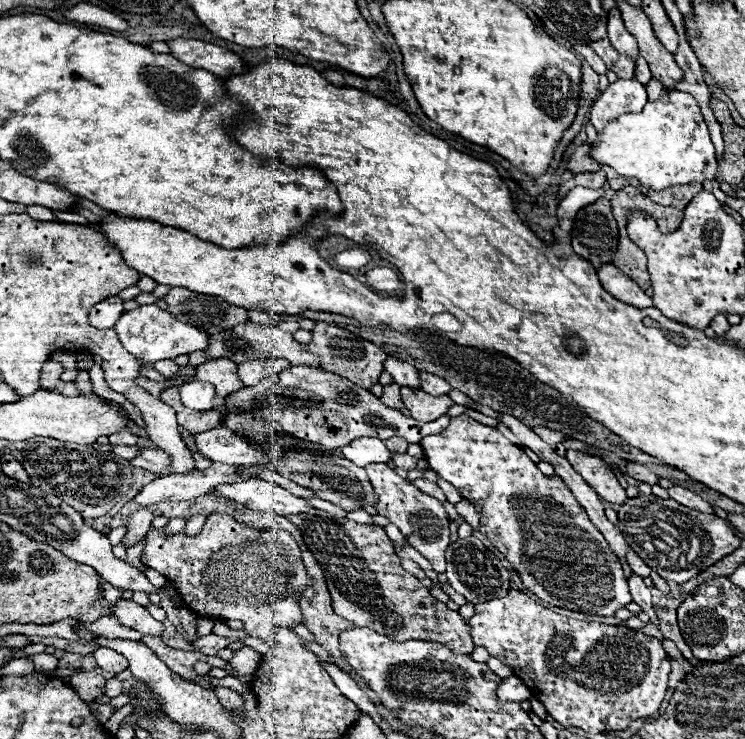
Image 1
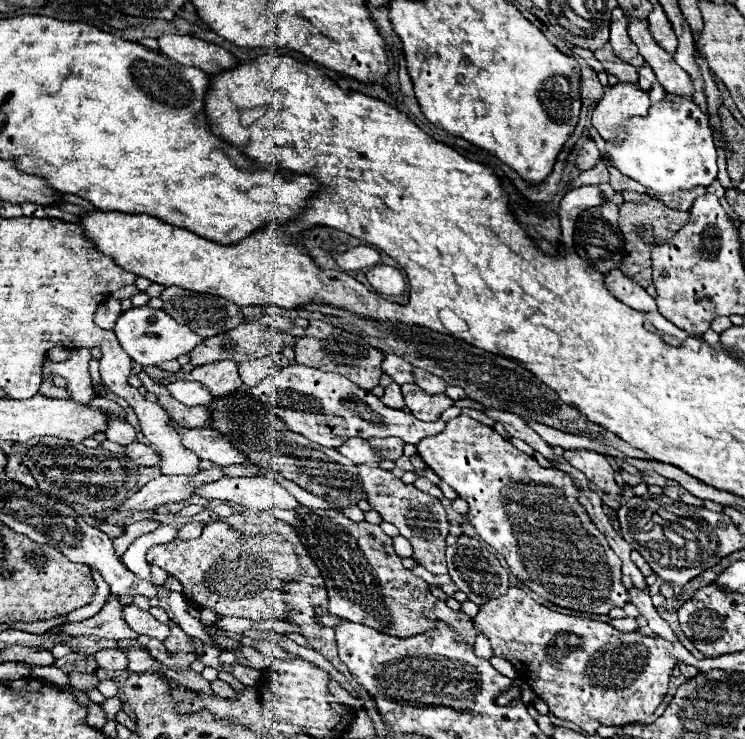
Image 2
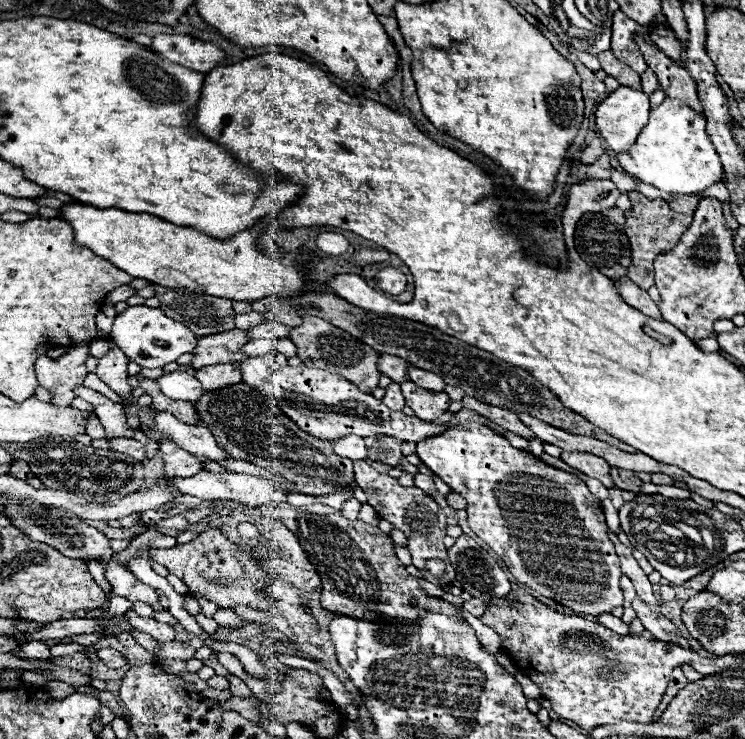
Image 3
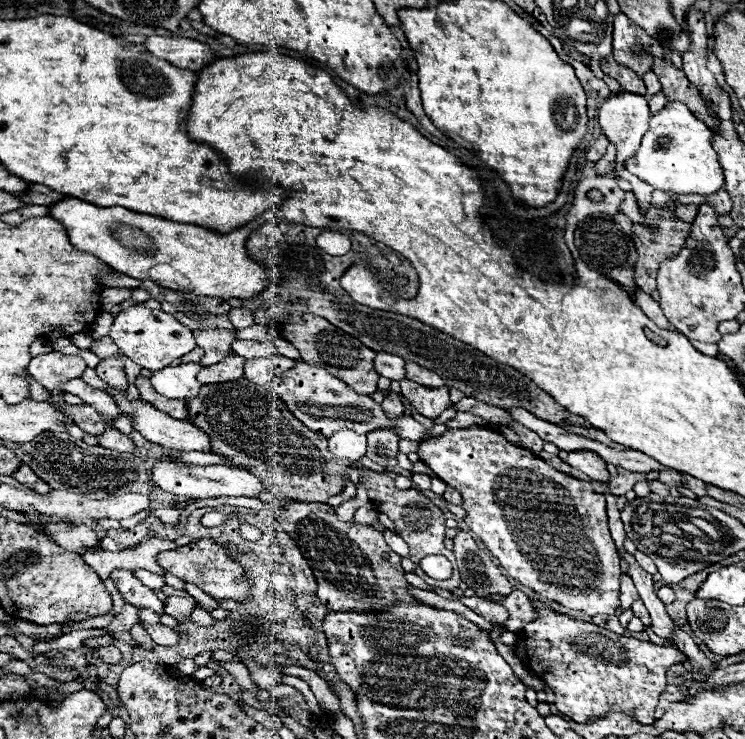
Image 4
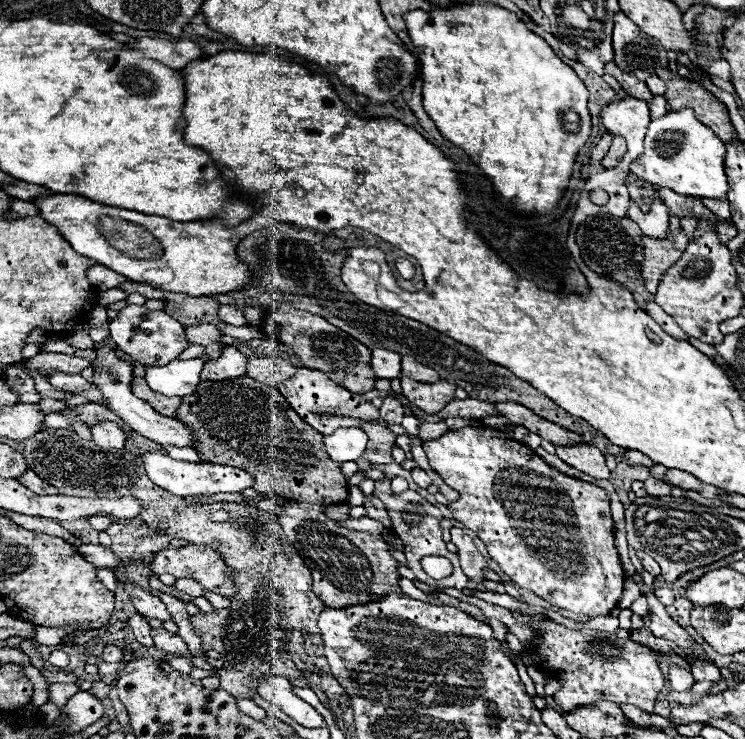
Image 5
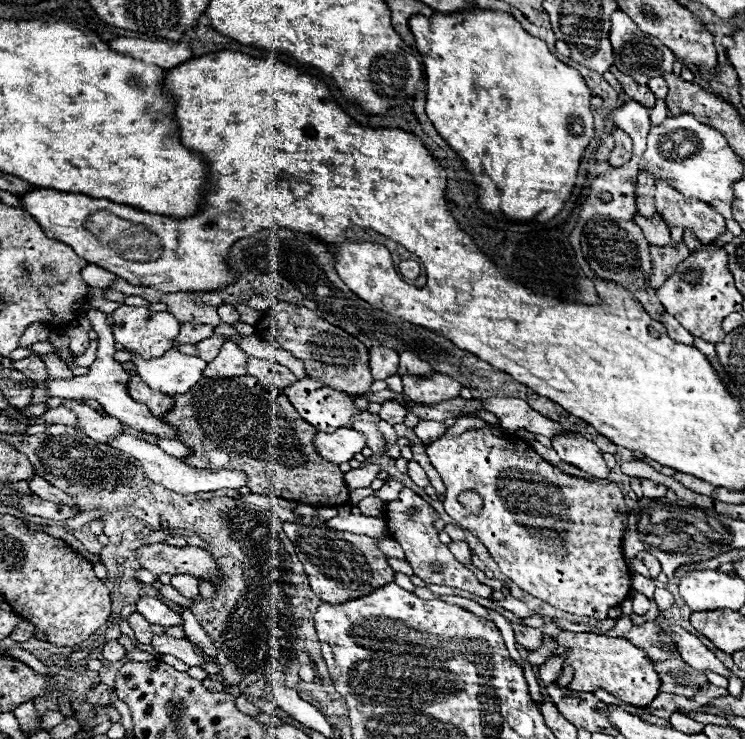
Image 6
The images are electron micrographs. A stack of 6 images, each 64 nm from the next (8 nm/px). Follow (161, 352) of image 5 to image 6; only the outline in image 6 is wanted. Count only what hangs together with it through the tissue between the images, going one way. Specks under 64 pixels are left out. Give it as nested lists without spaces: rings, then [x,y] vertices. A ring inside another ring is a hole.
[[[122,304],[120,308],[112,314],[111,322],[112,334],[118,344],[122,344],[126,350],[136,352],[144,360],[160,358],[170,350],[176,350],[176,336],[180,334],[180,323],[169,312],[153,312],[147,307],[128,306]]]

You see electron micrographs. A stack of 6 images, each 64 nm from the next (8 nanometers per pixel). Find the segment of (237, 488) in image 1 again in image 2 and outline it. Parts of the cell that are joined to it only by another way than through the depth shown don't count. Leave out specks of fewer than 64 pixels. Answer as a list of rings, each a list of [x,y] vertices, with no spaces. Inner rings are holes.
[[[220,478],[198,488],[198,494],[210,500],[226,500],[250,510],[296,510],[300,502],[272,478]]]

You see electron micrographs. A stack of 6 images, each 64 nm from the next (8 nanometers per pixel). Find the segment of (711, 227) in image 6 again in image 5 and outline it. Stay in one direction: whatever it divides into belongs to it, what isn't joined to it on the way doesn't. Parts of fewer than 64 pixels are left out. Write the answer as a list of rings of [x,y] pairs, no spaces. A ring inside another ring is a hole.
[[[658,188],[658,194],[662,196],[664,204],[668,206],[668,210],[670,210],[672,214],[676,214],[676,216],[694,214],[696,218],[706,216],[706,218],[710,220],[710,224],[712,224],[712,226],[716,226],[716,224],[718,224],[718,218],[716,218],[712,212],[708,212],[708,210],[706,210],[698,200],[688,198],[688,196],[680,196],[680,194],[676,194],[676,192],[668,190],[668,188]]]

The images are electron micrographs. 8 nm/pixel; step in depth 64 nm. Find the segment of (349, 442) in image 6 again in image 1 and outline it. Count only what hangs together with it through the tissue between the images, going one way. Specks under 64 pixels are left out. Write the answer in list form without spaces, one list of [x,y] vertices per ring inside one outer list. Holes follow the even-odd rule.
[[[356,438],[352,440],[352,444],[344,446],[340,452],[344,458],[352,460],[360,468],[368,464],[382,464],[382,462],[392,460],[390,450],[378,438]]]

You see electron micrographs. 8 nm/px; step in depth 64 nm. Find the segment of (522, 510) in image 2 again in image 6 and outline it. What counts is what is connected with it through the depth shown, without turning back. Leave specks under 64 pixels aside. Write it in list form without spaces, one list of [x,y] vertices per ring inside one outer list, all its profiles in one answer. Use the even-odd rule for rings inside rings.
[[[494,426],[466,430],[458,436],[444,434],[442,438],[426,444],[426,452],[430,456],[432,466],[440,472],[446,484],[446,512],[488,548],[488,552],[492,554],[500,570],[508,576],[508,580],[518,584],[524,592],[568,614],[598,620],[608,618],[608,610],[626,600],[626,594],[630,590],[630,572],[620,552],[620,542],[628,532],[628,512],[616,512],[618,508],[626,506],[624,496],[614,482],[602,486],[584,478],[568,476],[556,466],[542,460],[530,444],[526,444],[512,432],[504,432],[502,428]],[[468,490],[476,492],[482,498],[482,512],[474,514],[460,506],[458,494]],[[512,524],[526,528],[556,528],[558,538],[518,538],[510,532]]]

